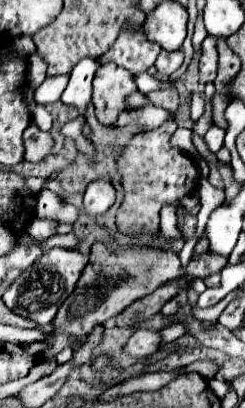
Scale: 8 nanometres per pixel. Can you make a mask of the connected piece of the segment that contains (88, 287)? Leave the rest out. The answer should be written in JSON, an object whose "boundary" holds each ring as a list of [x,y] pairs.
{"boundary":[[[97,243],[91,247],[89,263],[87,263],[81,279],[77,281],[75,291],[69,295],[69,299],[65,299],[65,303],[57,311],[57,317],[51,323],[53,331],[47,335],[47,339],[27,343],[21,349],[25,355],[31,355],[35,359],[57,355],[65,347],[65,343],[77,343],[77,339],[81,335],[87,335],[95,323],[97,325],[105,323],[109,317],[121,313],[133,301],[153,293],[163,283],[167,283],[175,277],[181,277],[183,273],[205,279],[213,273],[219,273],[223,269],[225,261],[227,259],[221,255],[205,253],[201,257],[191,259],[191,263],[185,267],[185,271],[181,271],[179,257],[171,251],[157,251],[157,249],[145,249],[145,247],[117,249],[117,247],[105,247],[103,243]]]}

